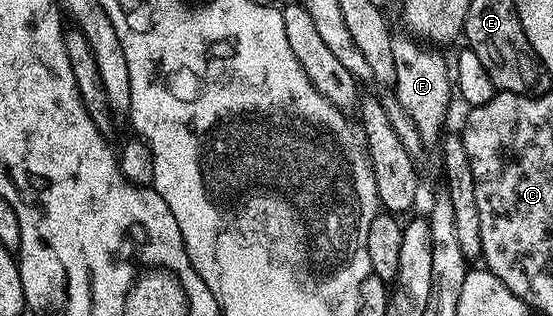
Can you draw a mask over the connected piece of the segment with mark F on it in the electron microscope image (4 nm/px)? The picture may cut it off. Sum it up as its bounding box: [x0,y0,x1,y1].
[392,37,450,147]

